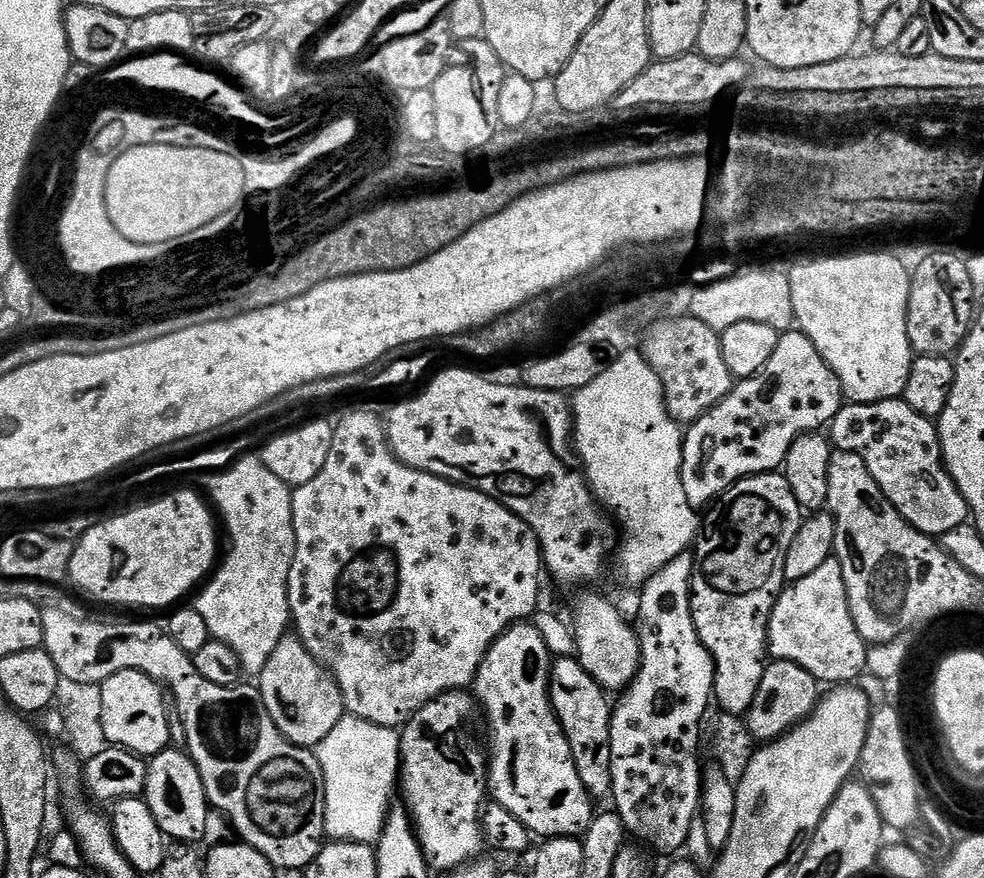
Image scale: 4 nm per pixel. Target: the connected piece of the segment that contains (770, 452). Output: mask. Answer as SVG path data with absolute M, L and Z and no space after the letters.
M785 331L774 354L770 354L770 362L766 362L757 376L745 376L733 383L732 392L726 394L726 398L722 398L718 406L687 425L682 450L682 487L686 489L686 499L690 506L703 510L708 503L711 505L719 501L729 488L740 480L745 480L747 476L777 471L783 465L790 446L794 446L794 442L807 432L820 432L823 424L824 427L831 425L844 403L840 379L834 374L834 370L830 370L822 354L818 354L814 342L810 342L810 338L806 338L802 331Z

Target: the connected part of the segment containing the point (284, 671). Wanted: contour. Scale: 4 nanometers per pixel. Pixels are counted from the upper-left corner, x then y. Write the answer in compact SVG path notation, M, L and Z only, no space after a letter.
M285 635L274 646L270 662L259 672L258 680L260 697L270 718L274 718L285 738L303 748L315 749L346 714L339 686L295 635Z

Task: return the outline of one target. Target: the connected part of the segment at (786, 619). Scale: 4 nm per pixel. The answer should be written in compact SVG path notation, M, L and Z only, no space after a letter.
M835 558L822 562L806 578L791 581L776 599L768 623L768 655L773 661L794 662L828 686L848 686L865 675L868 649L854 626L842 566Z

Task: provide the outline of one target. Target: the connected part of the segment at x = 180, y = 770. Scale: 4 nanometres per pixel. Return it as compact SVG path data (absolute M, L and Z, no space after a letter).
M169 746L157 756L147 761L148 773L143 799L153 811L154 819L169 841L185 840L185 845L192 846L208 832L208 812L210 805L206 798L206 790L202 786L202 774L198 774L198 766L179 747Z

